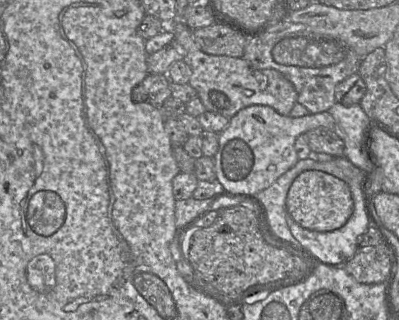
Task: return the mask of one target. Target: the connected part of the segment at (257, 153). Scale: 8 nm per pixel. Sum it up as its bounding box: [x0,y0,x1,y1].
[213,105,335,195]

